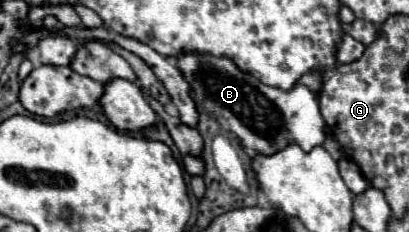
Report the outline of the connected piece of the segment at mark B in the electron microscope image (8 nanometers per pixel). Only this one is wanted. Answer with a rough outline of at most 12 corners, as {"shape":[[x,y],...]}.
{"shape":[[181,51],[209,115],[271,155],[325,141],[317,95],[269,87],[231,59]]}

